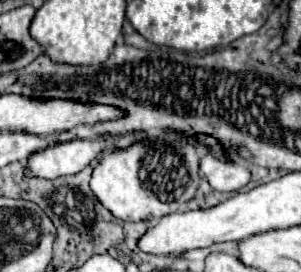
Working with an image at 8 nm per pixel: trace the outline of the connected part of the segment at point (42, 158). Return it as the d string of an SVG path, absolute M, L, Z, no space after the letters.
M108 137L76 139L70 143L52 145L28 159L26 173L32 177L44 177L44 179L74 175L80 169L84 169L102 149L108 149L110 145L112 141Z

